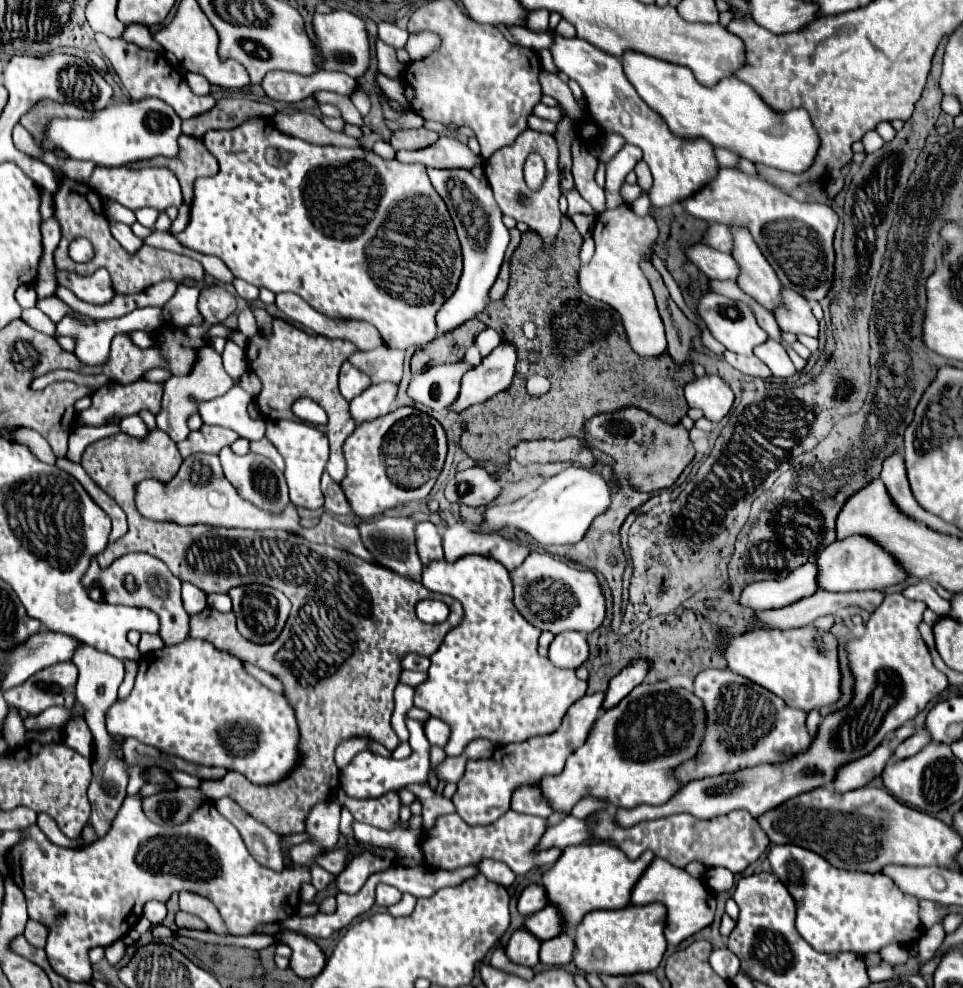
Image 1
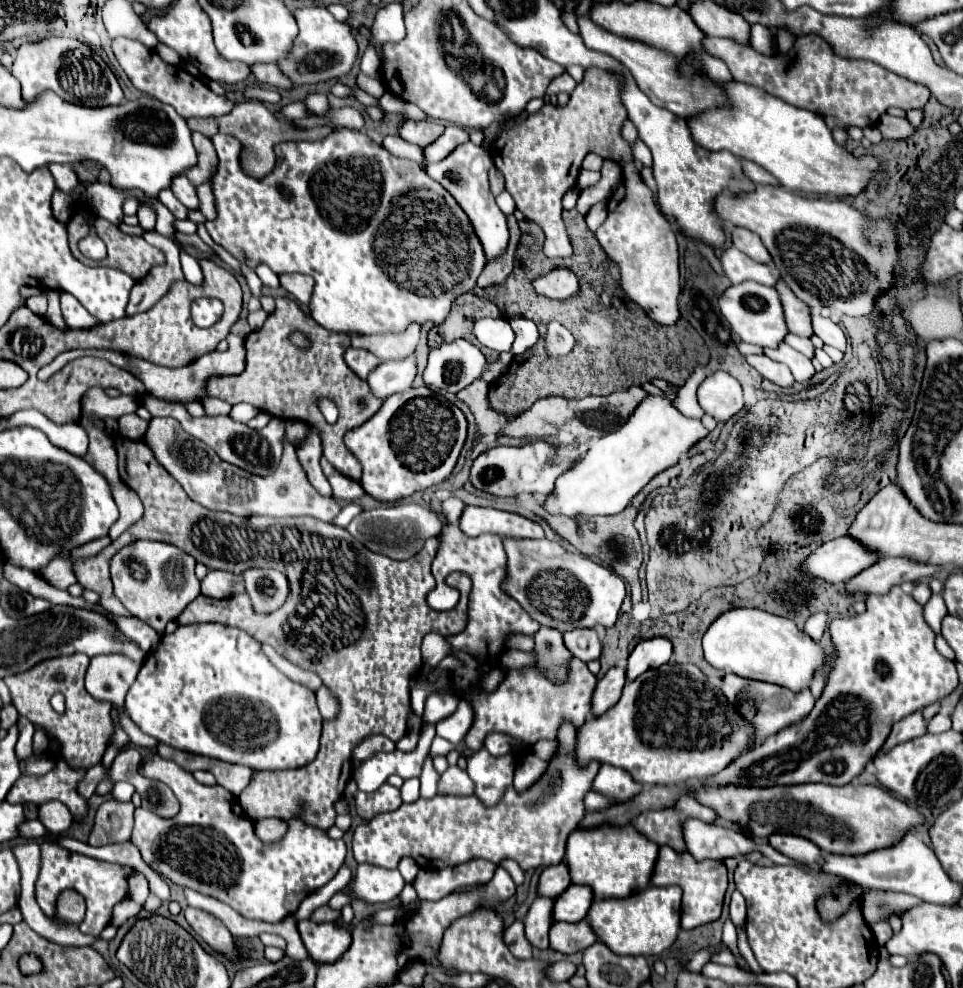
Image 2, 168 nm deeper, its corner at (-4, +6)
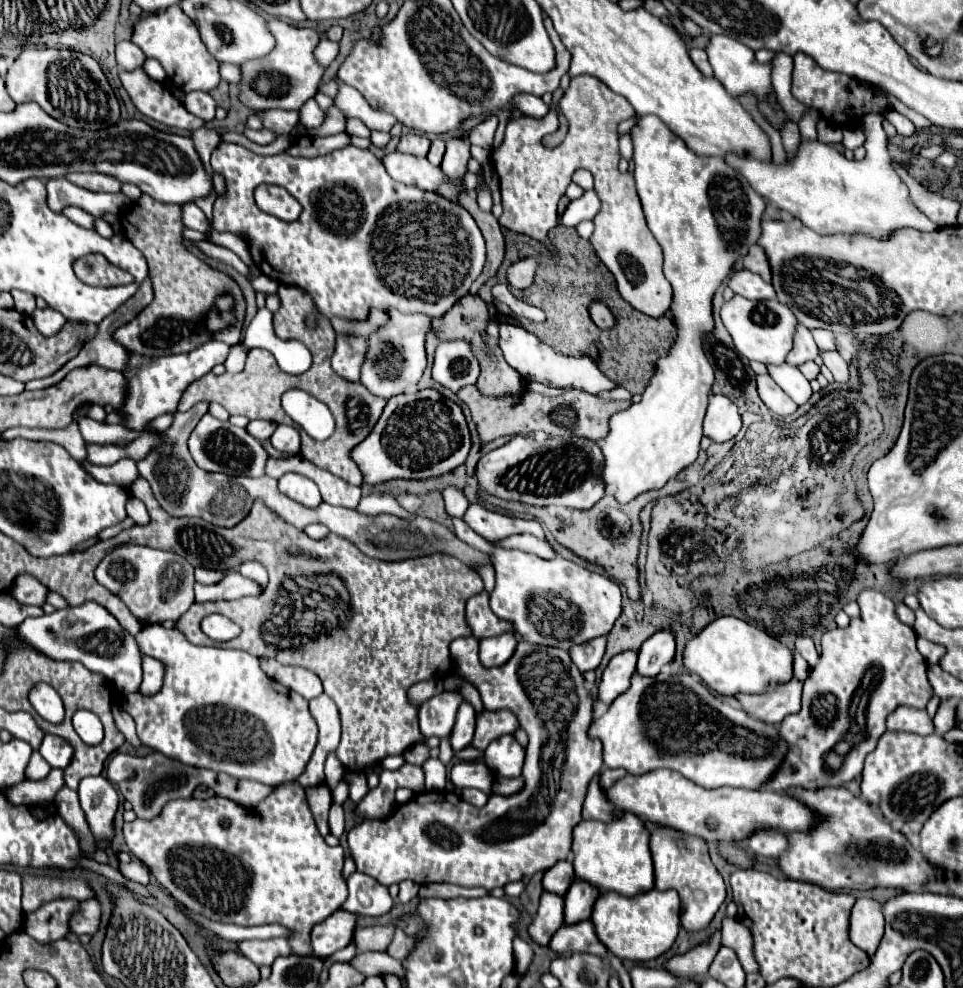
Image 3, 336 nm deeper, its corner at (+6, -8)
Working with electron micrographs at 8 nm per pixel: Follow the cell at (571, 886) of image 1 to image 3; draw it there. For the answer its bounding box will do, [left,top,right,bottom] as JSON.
[573,813,653,897]

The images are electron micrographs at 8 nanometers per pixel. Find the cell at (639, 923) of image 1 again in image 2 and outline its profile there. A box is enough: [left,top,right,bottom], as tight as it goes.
[587,885,681,957]

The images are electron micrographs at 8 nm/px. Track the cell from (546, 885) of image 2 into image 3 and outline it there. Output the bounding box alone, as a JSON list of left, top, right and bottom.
[543,861,571,895]

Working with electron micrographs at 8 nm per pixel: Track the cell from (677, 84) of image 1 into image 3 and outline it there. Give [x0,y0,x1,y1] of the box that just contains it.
[723,113,937,237]

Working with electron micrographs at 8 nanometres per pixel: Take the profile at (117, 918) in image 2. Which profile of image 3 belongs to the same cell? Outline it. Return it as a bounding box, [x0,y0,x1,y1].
[71,899,101,935]

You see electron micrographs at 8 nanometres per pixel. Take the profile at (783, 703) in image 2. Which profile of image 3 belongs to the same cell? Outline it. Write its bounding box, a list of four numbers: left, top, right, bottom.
[735,679,803,725]

